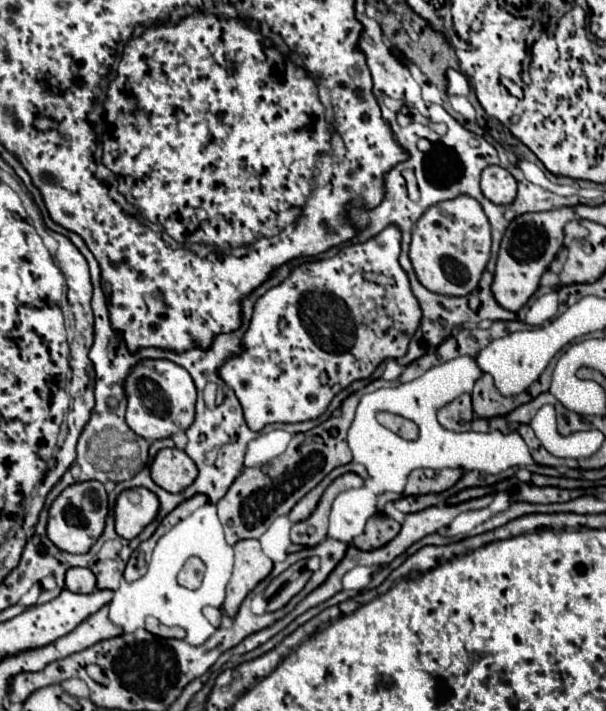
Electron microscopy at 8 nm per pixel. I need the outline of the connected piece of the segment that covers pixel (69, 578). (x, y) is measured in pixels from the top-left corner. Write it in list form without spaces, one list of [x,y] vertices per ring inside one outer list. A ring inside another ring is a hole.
[[[69,568],[65,574],[65,588],[71,592],[89,594],[95,590],[95,576],[89,568]]]

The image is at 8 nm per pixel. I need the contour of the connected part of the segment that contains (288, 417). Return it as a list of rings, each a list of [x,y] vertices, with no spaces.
[[[395,224],[361,244],[341,248],[333,258],[305,262],[291,270],[279,284],[267,290],[253,306],[253,318],[241,338],[241,354],[231,356],[217,372],[235,390],[247,426],[259,432],[271,422],[305,422],[319,418],[333,396],[351,382],[369,378],[385,358],[407,354],[409,336],[421,322],[421,308],[411,292],[407,272],[399,264],[401,232]]]

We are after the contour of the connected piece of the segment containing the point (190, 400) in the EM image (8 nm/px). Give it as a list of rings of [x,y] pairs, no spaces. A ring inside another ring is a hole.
[[[139,360],[127,380],[125,380],[125,396],[127,396],[127,414],[125,420],[129,428],[143,436],[145,440],[161,440],[169,438],[177,432],[187,430],[195,418],[195,398],[197,390],[189,376],[189,372],[177,366],[171,360]]]

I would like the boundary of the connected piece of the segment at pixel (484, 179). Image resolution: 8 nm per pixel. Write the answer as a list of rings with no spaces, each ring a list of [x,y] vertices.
[[[487,166],[481,172],[481,190],[495,204],[511,204],[517,192],[517,180],[501,166]]]

